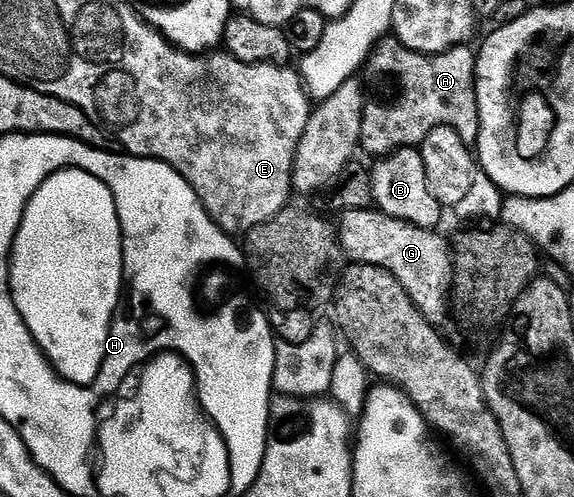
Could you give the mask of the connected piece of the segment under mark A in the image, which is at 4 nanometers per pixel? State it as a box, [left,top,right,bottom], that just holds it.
[363,35,479,155]

